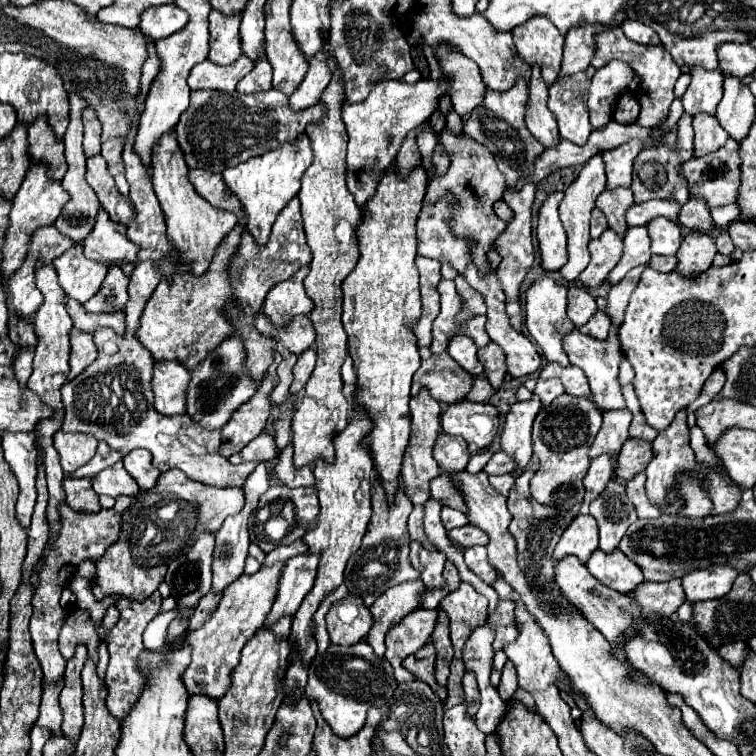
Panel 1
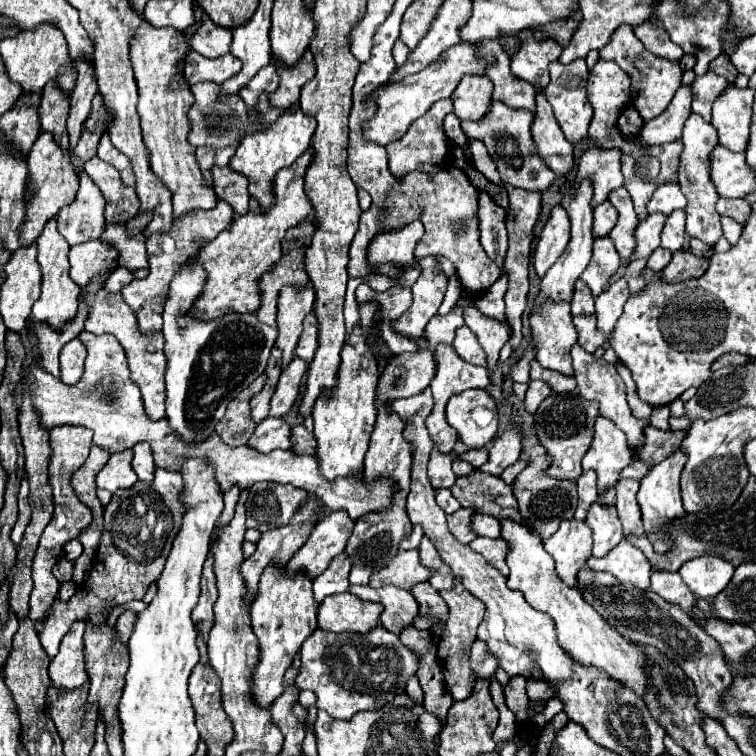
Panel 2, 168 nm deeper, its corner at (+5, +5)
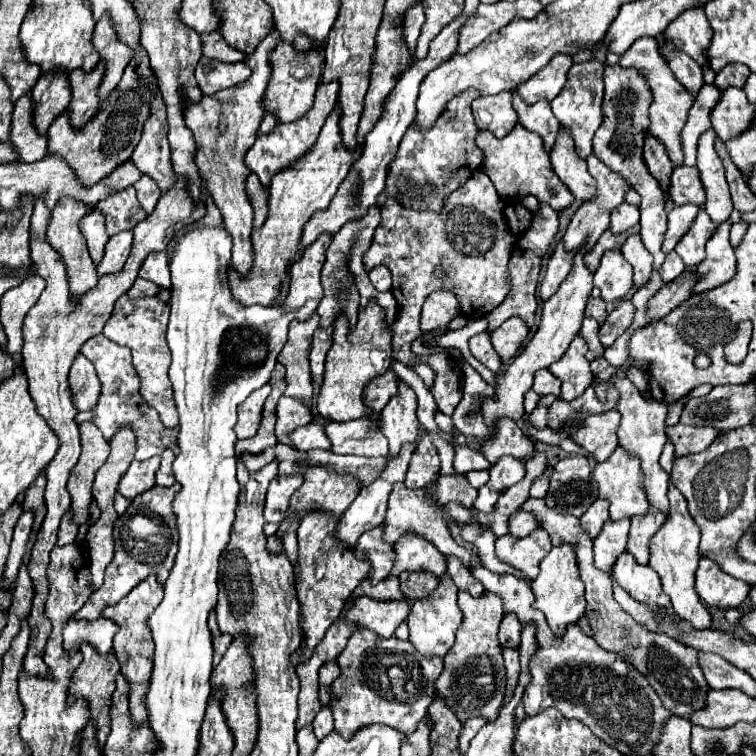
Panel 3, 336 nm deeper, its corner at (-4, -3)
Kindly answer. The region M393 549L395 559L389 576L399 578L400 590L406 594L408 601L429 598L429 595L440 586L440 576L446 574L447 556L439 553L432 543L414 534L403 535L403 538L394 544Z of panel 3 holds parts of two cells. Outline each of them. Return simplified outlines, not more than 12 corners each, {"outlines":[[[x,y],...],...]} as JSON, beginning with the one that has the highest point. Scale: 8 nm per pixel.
{"outlines":[[[414,534],[393,546],[389,576],[446,574],[447,556]],[[403,572],[400,590],[410,602],[429,598],[440,578],[428,572]]]}

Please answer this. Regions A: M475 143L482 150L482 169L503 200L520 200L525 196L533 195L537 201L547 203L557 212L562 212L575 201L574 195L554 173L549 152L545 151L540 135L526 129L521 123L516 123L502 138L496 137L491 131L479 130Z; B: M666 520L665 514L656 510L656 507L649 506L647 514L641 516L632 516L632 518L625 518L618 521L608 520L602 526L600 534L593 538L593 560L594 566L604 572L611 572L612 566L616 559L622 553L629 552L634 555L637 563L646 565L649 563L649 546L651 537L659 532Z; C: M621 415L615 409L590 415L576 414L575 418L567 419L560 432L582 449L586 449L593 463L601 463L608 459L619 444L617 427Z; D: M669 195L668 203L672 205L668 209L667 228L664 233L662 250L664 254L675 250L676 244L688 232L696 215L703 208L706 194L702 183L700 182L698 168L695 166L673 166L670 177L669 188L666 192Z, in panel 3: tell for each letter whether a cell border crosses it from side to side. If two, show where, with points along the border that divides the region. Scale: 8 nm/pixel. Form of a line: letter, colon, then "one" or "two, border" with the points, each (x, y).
A: one
B: two, border (631, 518), (626, 539), (627, 551)
C: one
D: two, border (672, 206), (690, 203), (701, 207)

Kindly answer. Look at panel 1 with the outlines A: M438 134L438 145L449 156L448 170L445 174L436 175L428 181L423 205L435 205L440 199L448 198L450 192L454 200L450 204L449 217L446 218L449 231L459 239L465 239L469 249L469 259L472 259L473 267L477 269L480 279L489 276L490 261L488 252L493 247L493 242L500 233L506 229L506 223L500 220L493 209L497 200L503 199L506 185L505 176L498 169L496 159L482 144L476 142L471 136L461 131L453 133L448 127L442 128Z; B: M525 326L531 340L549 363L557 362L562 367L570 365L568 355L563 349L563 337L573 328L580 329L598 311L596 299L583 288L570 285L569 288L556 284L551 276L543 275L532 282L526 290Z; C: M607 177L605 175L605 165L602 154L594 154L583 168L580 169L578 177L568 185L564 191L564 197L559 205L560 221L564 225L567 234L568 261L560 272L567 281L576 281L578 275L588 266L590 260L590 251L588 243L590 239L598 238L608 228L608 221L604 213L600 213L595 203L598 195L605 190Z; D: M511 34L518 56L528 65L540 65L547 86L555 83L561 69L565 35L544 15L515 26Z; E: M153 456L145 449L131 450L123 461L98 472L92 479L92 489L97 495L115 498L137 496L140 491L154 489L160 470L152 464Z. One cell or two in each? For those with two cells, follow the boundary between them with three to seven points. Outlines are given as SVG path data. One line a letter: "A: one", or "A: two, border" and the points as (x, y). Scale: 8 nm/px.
A: one
B: two, border (567, 288), (566, 314), (574, 327)
C: two, border (594, 206), (591, 209), (589, 219), (589, 236), (591, 238)
D: one
E: two, border (123, 461), (122, 465), (125, 471), (141, 490)

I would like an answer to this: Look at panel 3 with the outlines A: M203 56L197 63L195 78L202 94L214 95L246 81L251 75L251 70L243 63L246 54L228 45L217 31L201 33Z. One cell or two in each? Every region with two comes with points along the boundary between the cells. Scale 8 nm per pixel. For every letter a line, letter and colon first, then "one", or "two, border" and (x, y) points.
A: two, border (203, 56), (216, 58), (223, 62), (242, 61)

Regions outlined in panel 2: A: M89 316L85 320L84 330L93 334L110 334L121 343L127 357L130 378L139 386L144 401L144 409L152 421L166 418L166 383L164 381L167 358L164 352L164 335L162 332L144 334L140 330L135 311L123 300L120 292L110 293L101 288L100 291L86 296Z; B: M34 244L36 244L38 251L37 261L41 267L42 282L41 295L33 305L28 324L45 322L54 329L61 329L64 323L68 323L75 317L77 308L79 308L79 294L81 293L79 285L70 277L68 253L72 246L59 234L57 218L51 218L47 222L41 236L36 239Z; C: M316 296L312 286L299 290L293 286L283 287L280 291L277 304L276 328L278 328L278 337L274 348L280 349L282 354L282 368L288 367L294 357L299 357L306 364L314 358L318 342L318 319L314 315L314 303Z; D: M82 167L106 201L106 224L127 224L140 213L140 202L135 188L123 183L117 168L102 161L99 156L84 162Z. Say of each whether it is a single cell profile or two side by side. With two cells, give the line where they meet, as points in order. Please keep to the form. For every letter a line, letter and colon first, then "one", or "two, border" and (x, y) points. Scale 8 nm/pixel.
A: one
B: one
C: two, border (313, 312), (309, 312), (302, 320), (302, 330), (293, 352), (296, 355)
D: one

